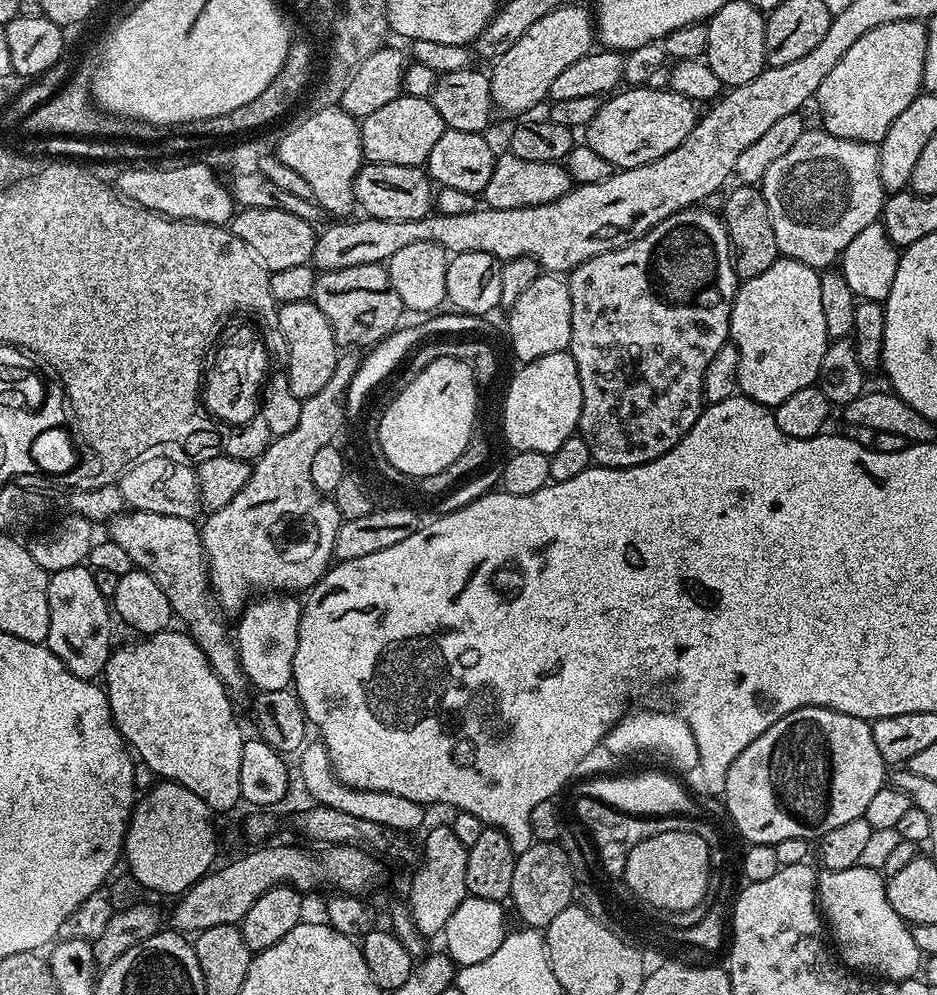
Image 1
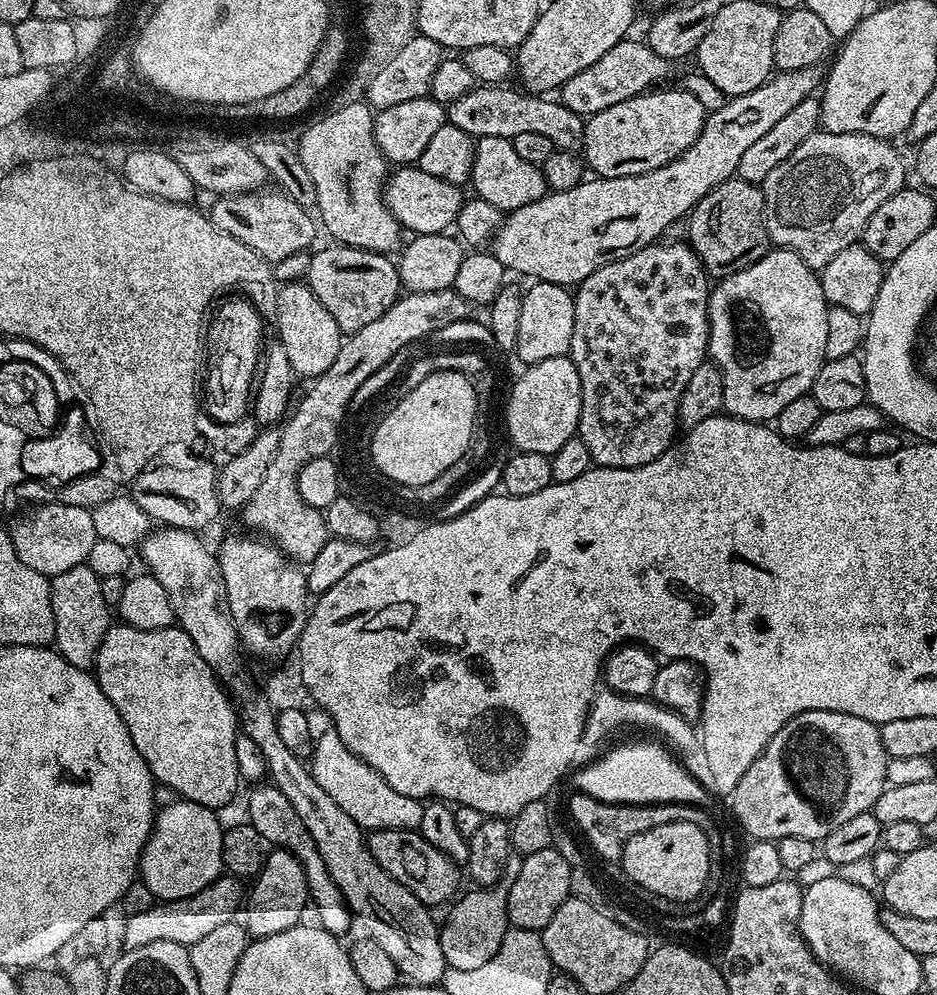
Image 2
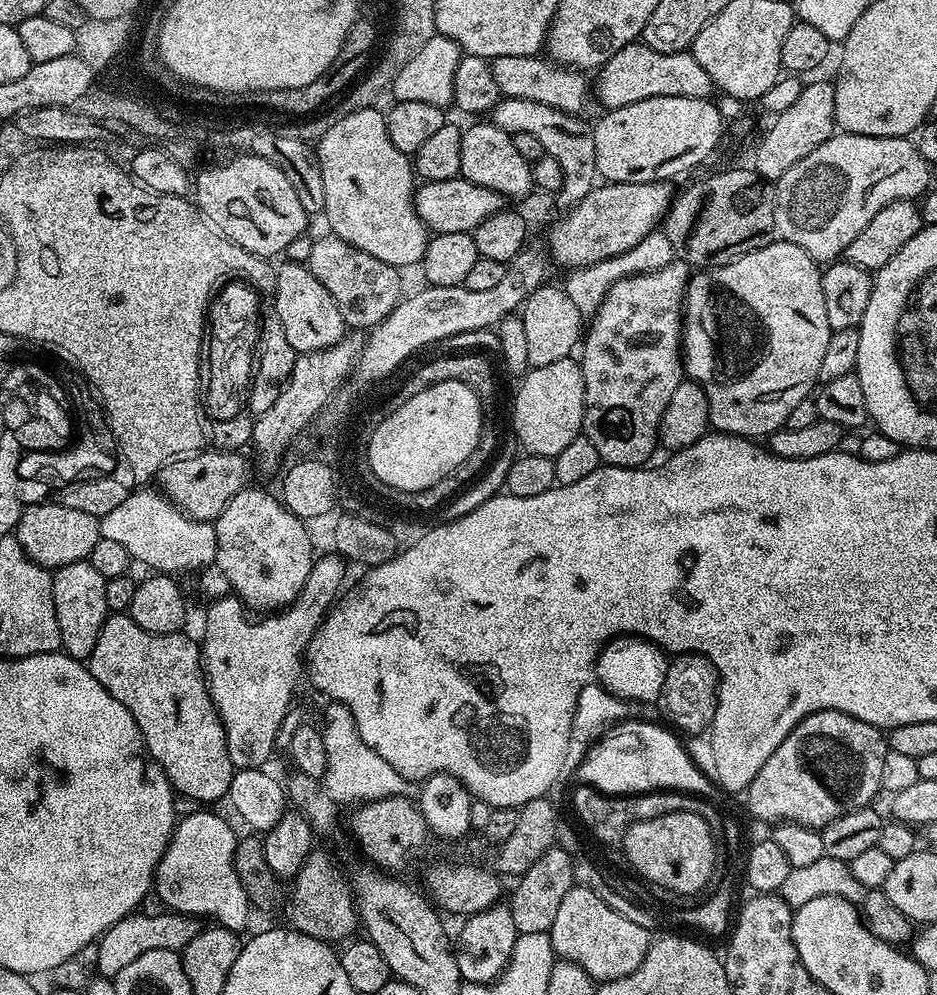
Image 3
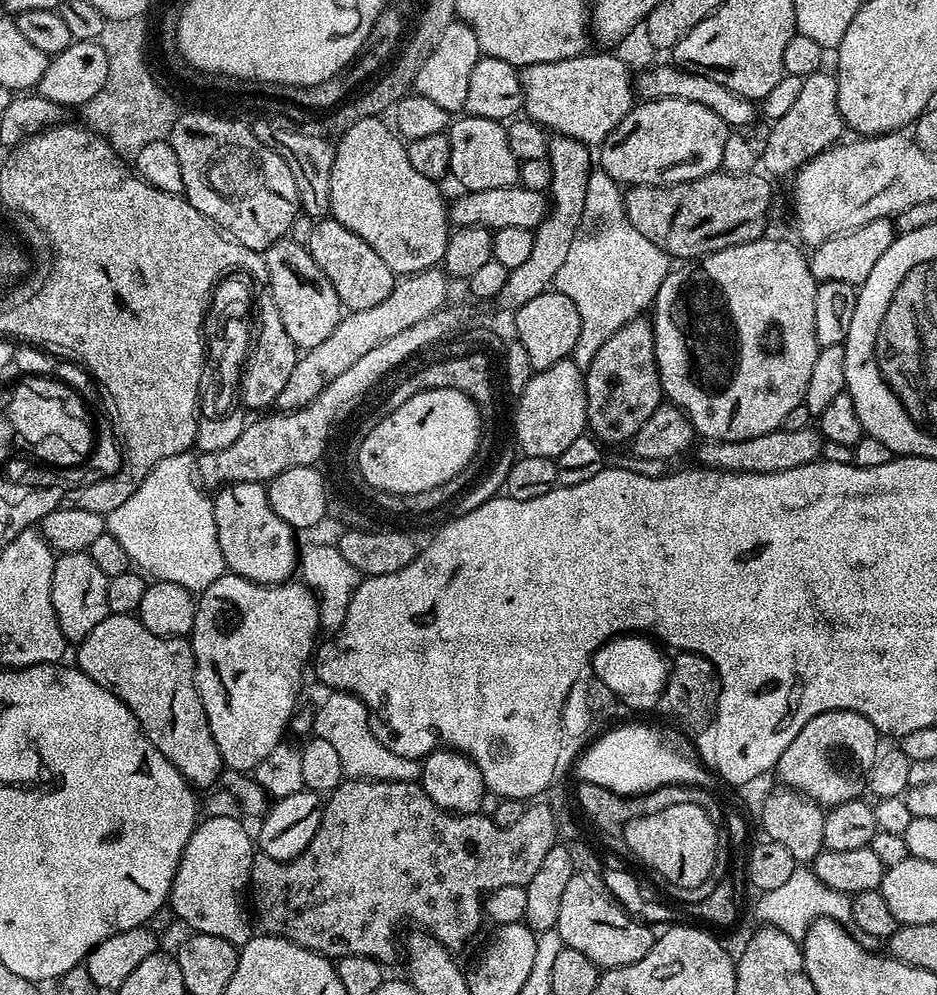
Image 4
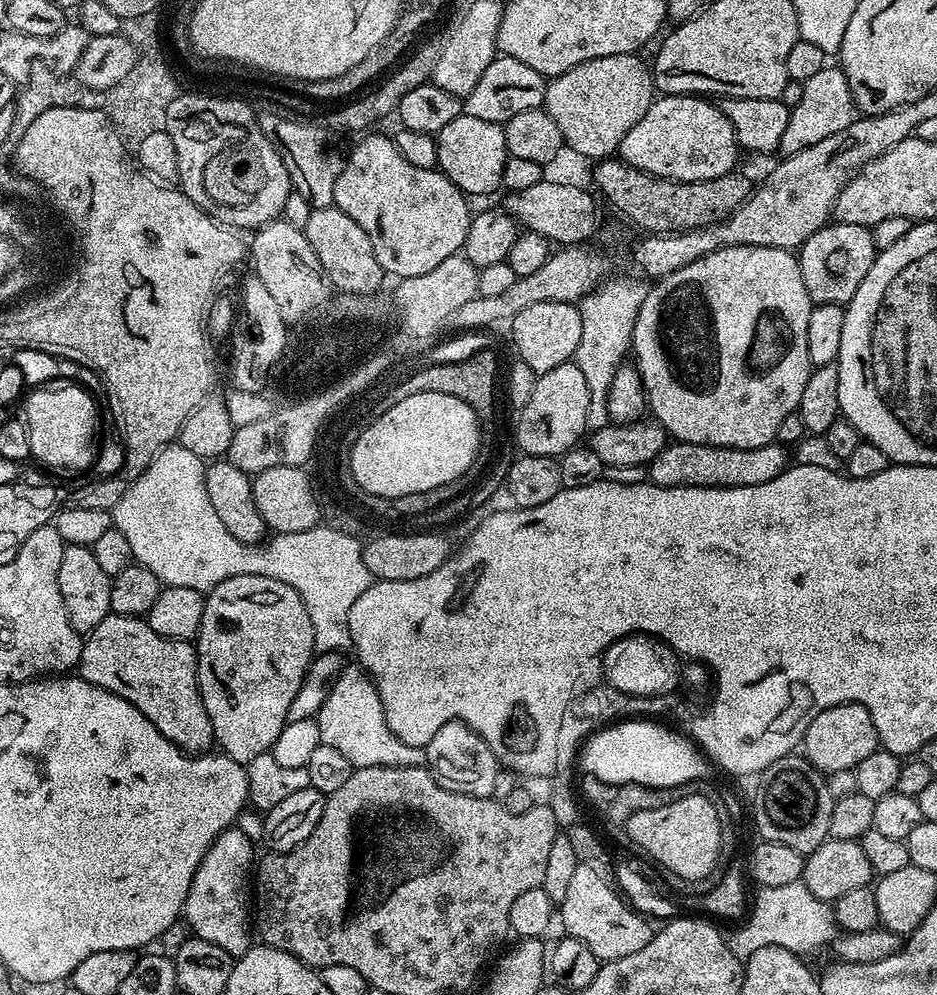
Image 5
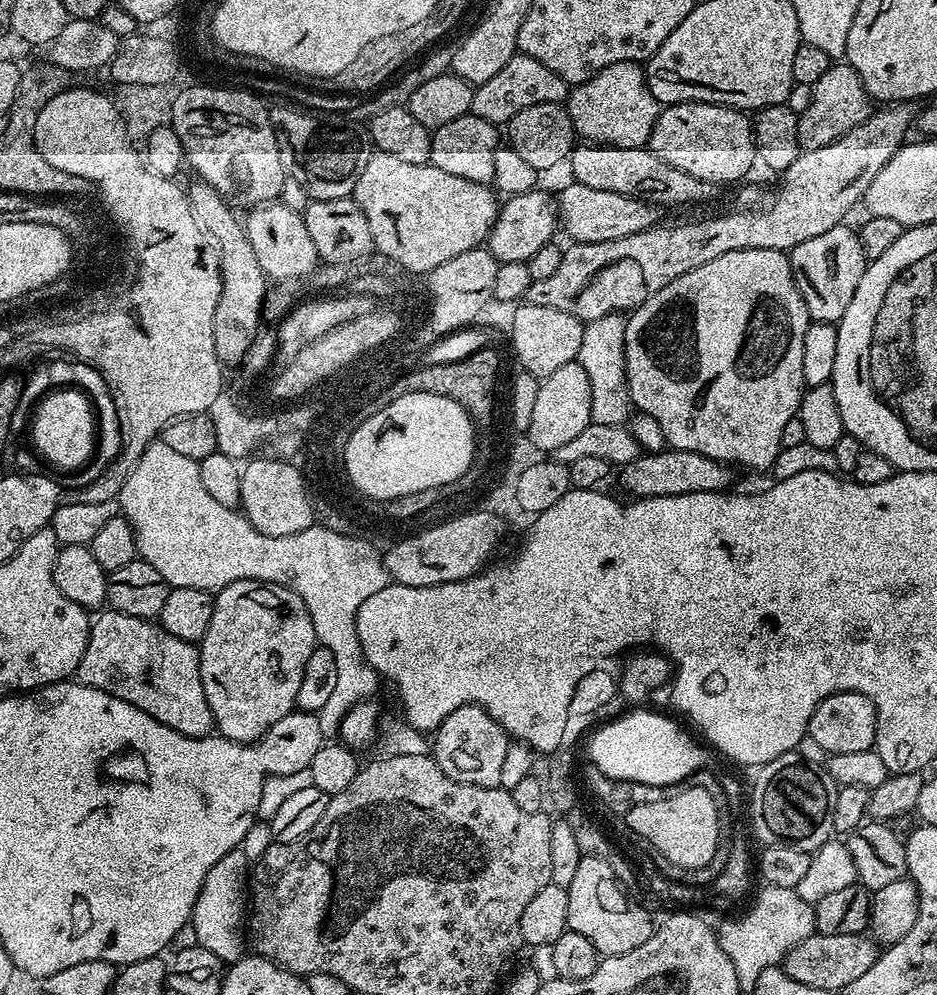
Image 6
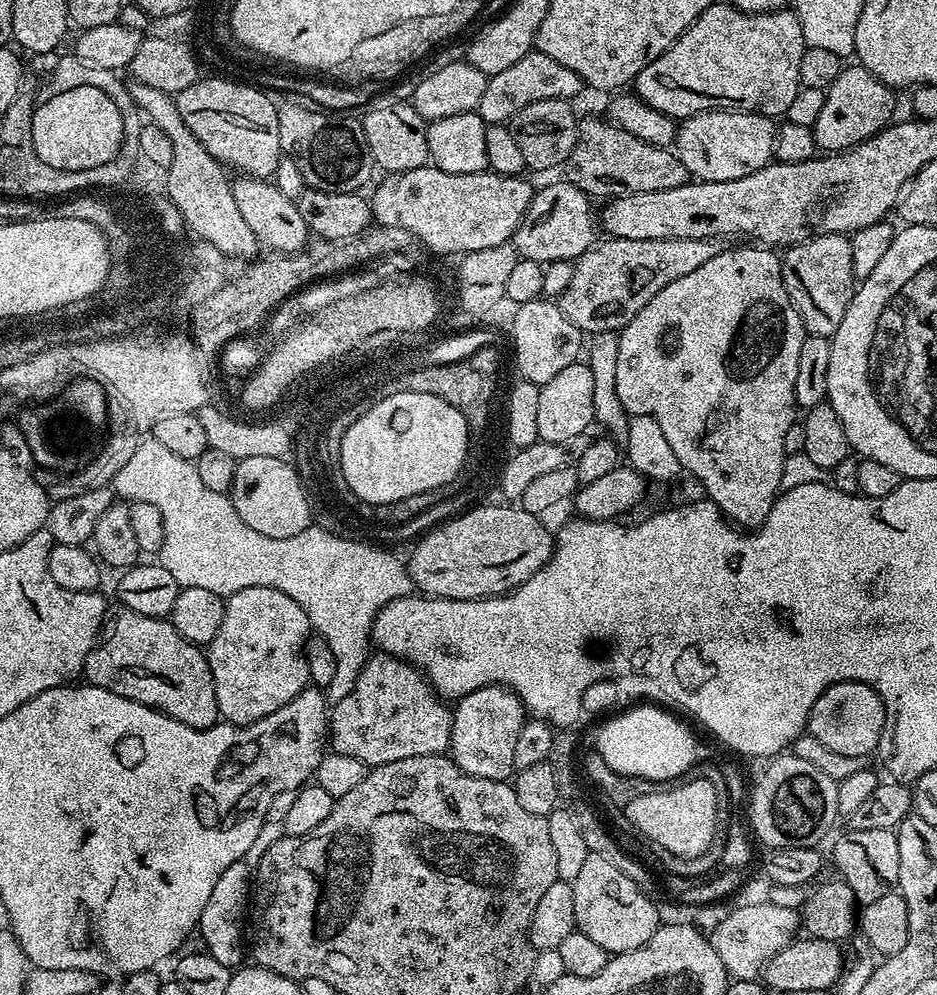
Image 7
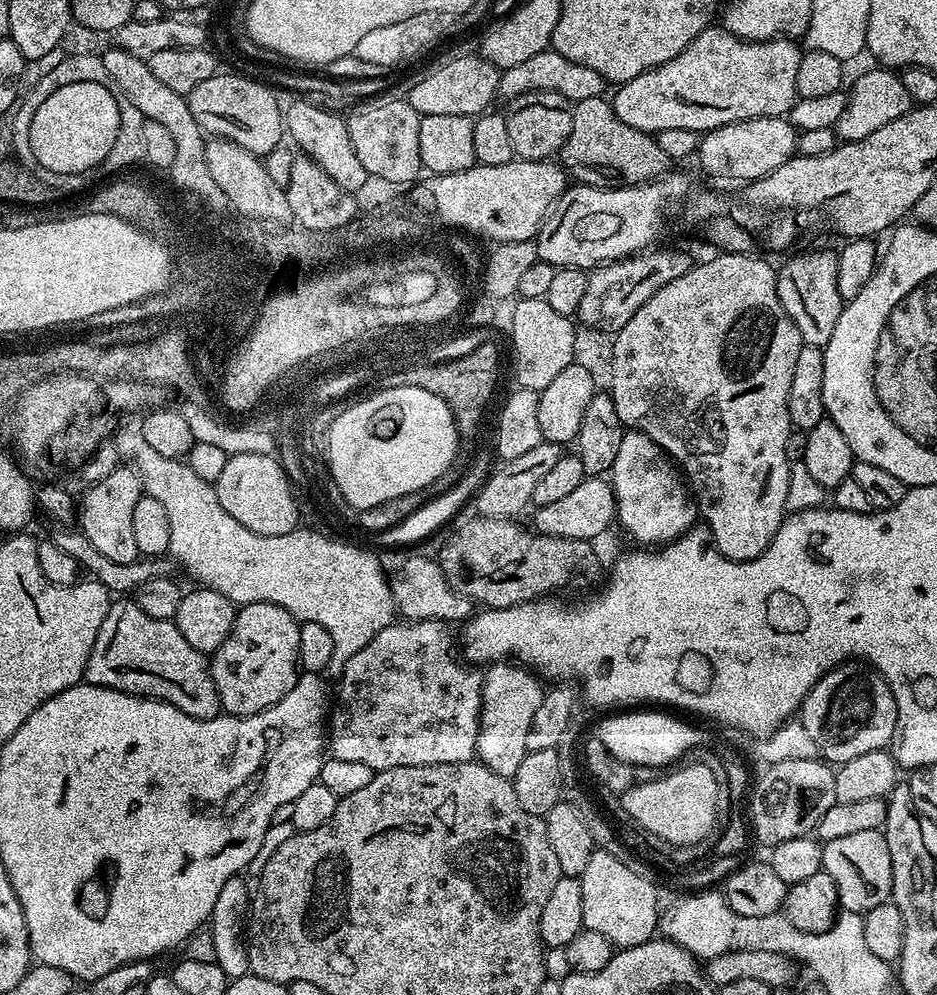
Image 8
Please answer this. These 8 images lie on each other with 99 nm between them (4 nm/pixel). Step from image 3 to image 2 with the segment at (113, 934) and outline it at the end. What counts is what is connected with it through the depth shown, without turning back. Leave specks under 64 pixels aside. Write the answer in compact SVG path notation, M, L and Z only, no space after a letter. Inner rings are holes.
M224 874L219 880L206 886L206 890L190 898L156 902L153 903L153 908L144 908L141 912L134 913L124 924L123 947L130 949L150 946L150 942L178 942L190 946L194 942L199 942L205 934L211 934L218 926L226 926L226 922L230 922L237 915L242 904L240 884L239 879ZM236 907L238 907L237 912Z

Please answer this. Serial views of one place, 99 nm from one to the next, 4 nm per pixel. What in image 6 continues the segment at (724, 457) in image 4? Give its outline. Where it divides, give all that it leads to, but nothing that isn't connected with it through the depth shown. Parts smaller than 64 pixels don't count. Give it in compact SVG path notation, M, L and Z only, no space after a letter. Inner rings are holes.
M661 450L651 454L641 454L634 462L619 469L620 484L632 498L645 496L681 496L695 492L723 492L731 489L733 469L704 454L694 454L686 450Z

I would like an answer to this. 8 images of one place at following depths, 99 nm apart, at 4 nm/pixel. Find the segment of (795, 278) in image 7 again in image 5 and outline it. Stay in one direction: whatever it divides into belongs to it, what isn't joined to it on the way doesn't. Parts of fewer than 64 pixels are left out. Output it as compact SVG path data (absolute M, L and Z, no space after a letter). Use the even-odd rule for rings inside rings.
M829 222L801 244L798 259L802 270L802 282L810 294L813 305L847 305L854 298L862 278L870 274L870 266L876 260L878 249L872 237L872 228L863 224L841 224Z

